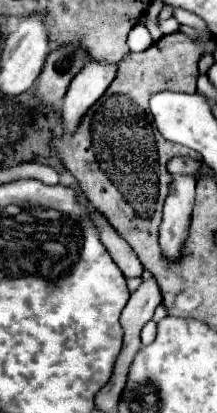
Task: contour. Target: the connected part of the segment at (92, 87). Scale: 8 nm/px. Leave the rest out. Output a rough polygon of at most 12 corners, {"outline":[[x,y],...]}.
{"outline":[[88,62],[70,82],[62,122],[74,134],[116,66]]}

